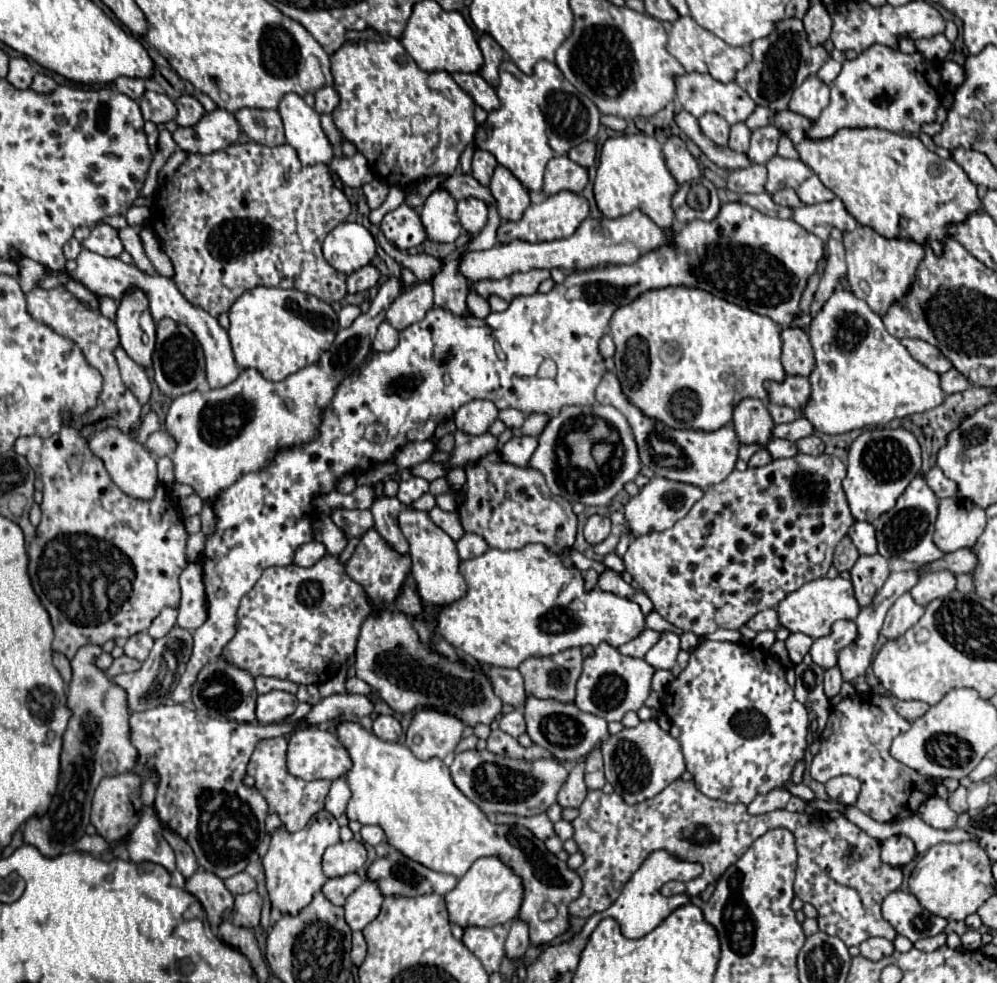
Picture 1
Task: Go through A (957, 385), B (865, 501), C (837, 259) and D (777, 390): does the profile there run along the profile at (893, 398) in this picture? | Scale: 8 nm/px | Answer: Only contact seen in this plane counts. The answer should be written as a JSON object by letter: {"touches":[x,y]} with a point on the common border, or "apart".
{"A":{"touches":[941,385]},"B":{"touches":[873,427]},"C":{"touches":[826,301]},"D":{"touches":[810,395]}}

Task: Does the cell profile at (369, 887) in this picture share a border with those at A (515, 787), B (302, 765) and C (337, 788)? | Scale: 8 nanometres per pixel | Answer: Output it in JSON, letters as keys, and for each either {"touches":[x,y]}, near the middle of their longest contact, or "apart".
{"A":"apart","B":"apart","C":"apart"}

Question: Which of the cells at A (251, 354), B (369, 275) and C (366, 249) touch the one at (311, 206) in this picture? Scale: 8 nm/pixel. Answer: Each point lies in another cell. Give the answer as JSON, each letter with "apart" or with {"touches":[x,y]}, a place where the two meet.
{"A":{"touches":[280,288]},"B":{"touches":[346,285]},"C":{"touches":[323,254]}}

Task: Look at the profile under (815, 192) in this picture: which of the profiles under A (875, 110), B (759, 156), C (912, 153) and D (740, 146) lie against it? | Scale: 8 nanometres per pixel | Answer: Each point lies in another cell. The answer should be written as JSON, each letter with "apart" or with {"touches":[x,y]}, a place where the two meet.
{"A":"apart","B":"apart","C":{"touches":[824,185]},"D":"apart"}

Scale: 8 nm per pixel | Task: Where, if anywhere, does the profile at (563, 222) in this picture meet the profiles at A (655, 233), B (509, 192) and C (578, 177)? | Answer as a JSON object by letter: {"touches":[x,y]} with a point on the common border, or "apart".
{"A":{"touches":[545,240]},"B":{"touches":[522,214]},"C":{"touches":[562,190]}}

